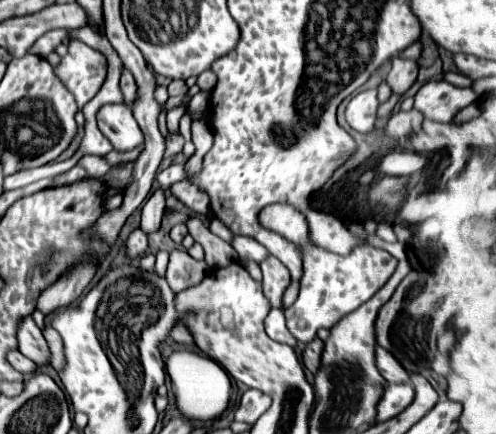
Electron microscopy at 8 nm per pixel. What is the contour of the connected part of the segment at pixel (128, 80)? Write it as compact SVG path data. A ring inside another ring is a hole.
M122 71L122 79L120 79L120 89L122 89L122 95L124 95L124 103L126 105L132 105L132 101L136 99L138 95L138 85L134 81L134 77L130 75L130 71Z

